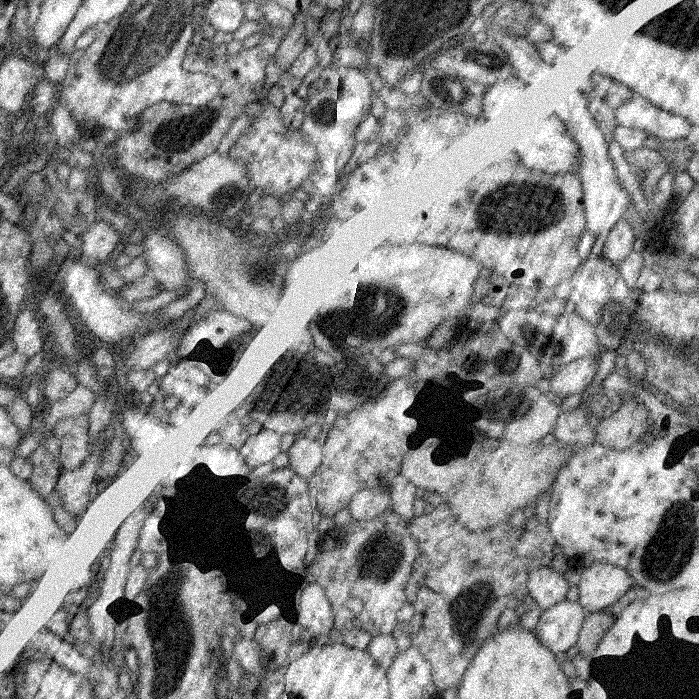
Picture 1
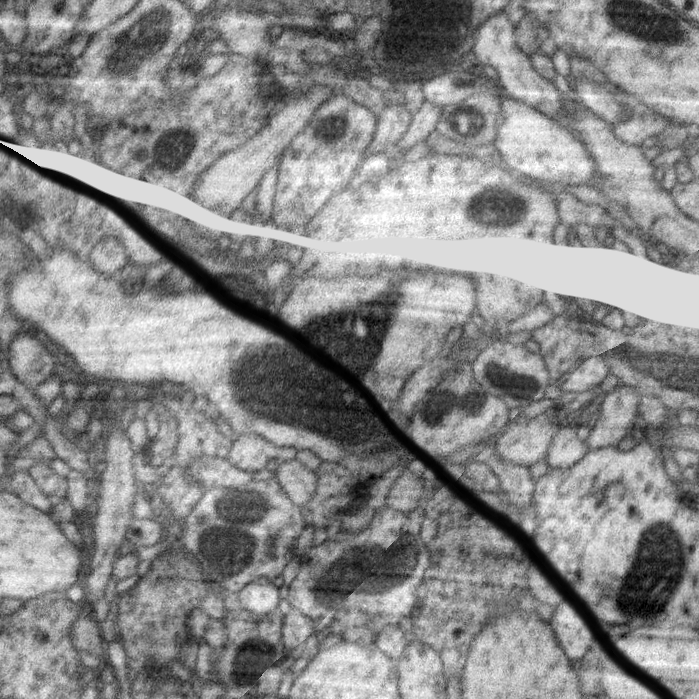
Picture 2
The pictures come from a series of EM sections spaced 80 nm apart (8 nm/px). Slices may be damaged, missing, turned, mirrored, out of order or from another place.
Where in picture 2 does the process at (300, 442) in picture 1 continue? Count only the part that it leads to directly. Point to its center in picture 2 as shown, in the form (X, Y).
(299, 482)

